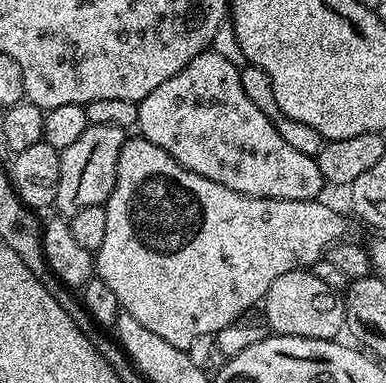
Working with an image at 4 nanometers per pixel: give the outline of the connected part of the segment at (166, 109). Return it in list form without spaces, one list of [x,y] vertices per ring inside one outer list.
[[[213,49],[204,50],[196,57],[192,57],[192,61],[188,61],[188,65],[184,65],[184,69],[180,69],[180,73],[176,73],[176,77],[168,77],[168,81],[164,81],[164,85],[152,89],[152,93],[148,93],[148,97],[142,99],[142,102],[138,104],[137,130],[140,132],[141,138],[152,141],[152,145],[160,145],[160,149],[164,149],[164,153],[176,157],[176,161],[180,161],[180,165],[184,165],[192,173],[200,173],[200,177],[208,177],[208,181],[216,181],[236,193],[244,193],[261,199],[300,201],[301,199],[317,199],[318,194],[324,190],[324,180],[318,168],[317,158],[292,149],[292,145],[288,145],[288,141],[284,141],[284,137],[280,137],[280,133],[276,133],[272,121],[268,121],[268,117],[264,117],[264,113],[260,113],[260,109],[256,109],[256,105],[252,105],[248,93],[244,93],[244,85],[240,85],[240,68],[232,65],[232,61],[224,61],[224,57],[220,57],[220,53],[216,53]]]

